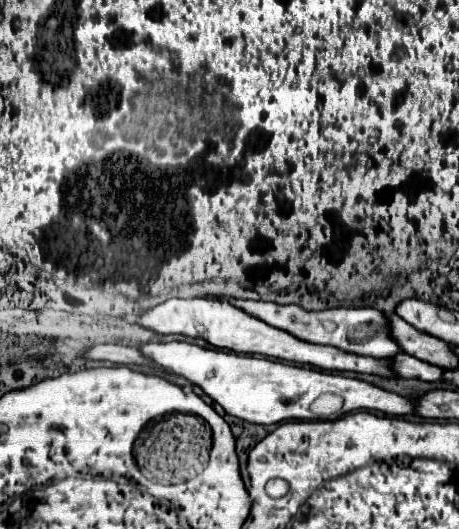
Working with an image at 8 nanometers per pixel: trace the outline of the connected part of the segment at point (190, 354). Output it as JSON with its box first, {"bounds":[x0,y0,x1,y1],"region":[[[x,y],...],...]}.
{"bounds":[139,342,415,424],"region":[[[169,342],[169,344],[145,344],[139,348],[149,356],[157,366],[169,368],[175,374],[187,378],[189,382],[203,388],[215,402],[219,402],[227,414],[233,414],[241,420],[253,424],[279,424],[287,420],[317,420],[311,412],[311,404],[325,392],[343,396],[345,406],[341,414],[355,410],[377,410],[387,416],[409,416],[415,414],[415,404],[395,392],[387,392],[369,382],[347,378],[341,374],[329,374],[315,368],[281,364],[267,358],[251,358],[241,354],[225,354],[219,350],[207,350],[187,342]]]}

